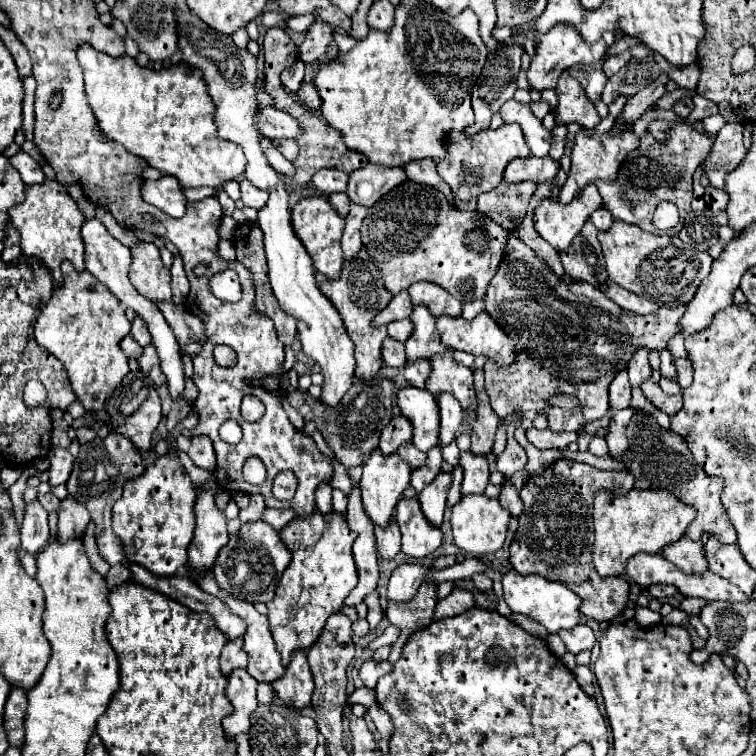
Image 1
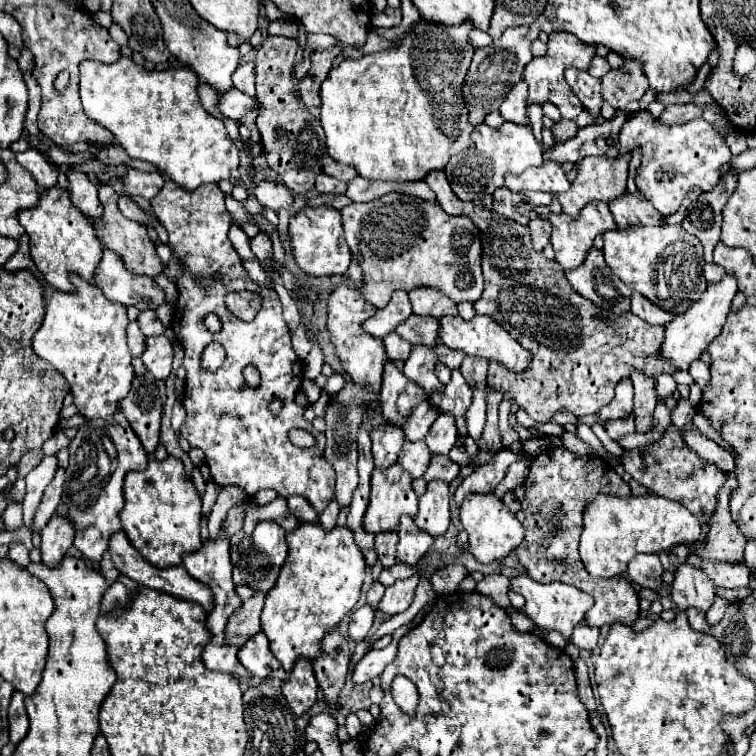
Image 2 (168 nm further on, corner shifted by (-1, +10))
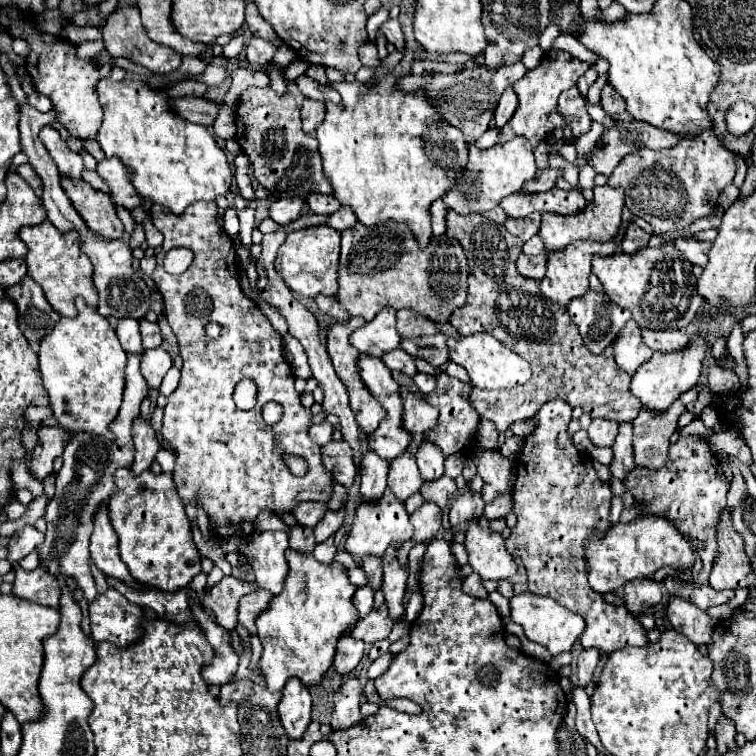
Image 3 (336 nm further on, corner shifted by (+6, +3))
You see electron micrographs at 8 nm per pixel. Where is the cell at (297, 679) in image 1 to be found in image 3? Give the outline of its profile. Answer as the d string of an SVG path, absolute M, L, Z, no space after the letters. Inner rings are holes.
M290 679L278 703L278 717L288 739L302 739L312 721L310 691L296 679Z

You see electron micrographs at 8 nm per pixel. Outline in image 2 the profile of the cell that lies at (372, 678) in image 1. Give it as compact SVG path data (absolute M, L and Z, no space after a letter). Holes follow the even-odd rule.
M403 626L399 630L393 632L393 640L387 648L383 650L369 650L365 654L365 658L355 666L353 670L353 682L355 684L365 684L369 680L373 680L375 676L381 676L381 672L385 670L387 664L391 664L397 656L397 644L399 644L399 638L405 636L407 632L411 630L411 626Z

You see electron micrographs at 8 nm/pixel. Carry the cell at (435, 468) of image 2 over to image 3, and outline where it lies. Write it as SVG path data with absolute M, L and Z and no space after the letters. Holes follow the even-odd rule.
M440 477L432 483L424 483L422 489L420 489L422 497L426 501L438 505L440 509L444 509L448 505L448 499L454 495L454 491L456 491L456 483L450 477Z

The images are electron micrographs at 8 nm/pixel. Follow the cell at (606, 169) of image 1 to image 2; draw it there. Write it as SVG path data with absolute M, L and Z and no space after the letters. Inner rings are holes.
M623 154L617 158L605 158L605 156L585 156L579 158L575 162L575 170L577 170L577 178L571 182L571 188L565 194L559 194L559 202L565 214L569 216L577 216L579 210L591 202L591 200L603 200L603 202L611 202L617 196L623 194L625 184L627 184L627 166L629 166L631 156Z

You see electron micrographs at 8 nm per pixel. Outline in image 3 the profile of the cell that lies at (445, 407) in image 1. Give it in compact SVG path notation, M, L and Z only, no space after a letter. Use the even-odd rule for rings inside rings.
M424 441L422 447L418 449L416 463L420 469L420 477L424 481L434 481L434 479L444 475L444 455L430 441Z

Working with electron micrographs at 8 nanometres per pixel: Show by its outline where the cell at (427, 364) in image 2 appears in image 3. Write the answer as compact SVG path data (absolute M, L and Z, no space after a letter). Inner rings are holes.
M406 389L400 391L400 397L402 397L402 429L406 429L412 435L406 451L414 455L418 451L418 445L422 445L424 441L424 433L434 429L438 421L438 409L428 405L426 399L408 393Z

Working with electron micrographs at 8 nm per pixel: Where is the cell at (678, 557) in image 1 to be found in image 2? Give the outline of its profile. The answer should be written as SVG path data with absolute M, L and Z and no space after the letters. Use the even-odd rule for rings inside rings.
M667 554L671 564L677 566L675 580L671 584L671 598L677 604L679 610L685 610L689 606L695 606L699 610L707 610L713 604L715 596L715 586L705 578L705 572L701 568L689 566L683 562L677 554Z

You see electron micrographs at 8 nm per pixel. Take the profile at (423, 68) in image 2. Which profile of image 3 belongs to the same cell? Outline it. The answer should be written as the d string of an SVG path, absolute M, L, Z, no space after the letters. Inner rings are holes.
M386 75L378 79L374 87L366 87L364 83L330 83L340 95L342 103L326 103L326 119L316 129L318 151L322 157L324 175L330 179L332 197L338 199L340 205L350 207L358 223L364 227L382 225L386 221L404 223L418 241L418 247L426 247L432 239L432 225L430 225L430 205L444 197L454 181L460 177L462 169L468 161L468 149L464 143L462 133L440 121L434 107L428 103L422 93L400 93L394 89L398 77Z

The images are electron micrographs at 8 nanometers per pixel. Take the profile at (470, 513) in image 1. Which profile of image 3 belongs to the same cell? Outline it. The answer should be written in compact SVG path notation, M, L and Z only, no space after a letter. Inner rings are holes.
M470 523L466 531L466 551L472 569L482 579L510 579L516 575L518 565L504 545L504 537L492 529L484 529L478 523Z

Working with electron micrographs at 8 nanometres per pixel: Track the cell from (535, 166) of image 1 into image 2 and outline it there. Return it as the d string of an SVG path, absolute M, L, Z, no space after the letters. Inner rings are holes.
M545 160L537 168L529 168L519 176L507 174L505 186L513 192L525 192L525 190L541 190L541 192L565 192L569 190L569 180L565 178L563 168L553 162Z

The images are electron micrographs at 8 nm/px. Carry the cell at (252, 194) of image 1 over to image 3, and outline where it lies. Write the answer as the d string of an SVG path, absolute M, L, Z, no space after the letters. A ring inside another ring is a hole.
M282 197L282 199L274 199L270 203L270 217L280 223L286 225L290 221L296 221L304 209L306 199L302 197Z

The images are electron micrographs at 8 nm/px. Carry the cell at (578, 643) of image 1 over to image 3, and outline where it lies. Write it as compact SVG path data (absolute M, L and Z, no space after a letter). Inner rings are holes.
M582 649L580 657L578 657L578 685L582 689L586 689L592 683L592 673L598 665L600 653L596 649Z

